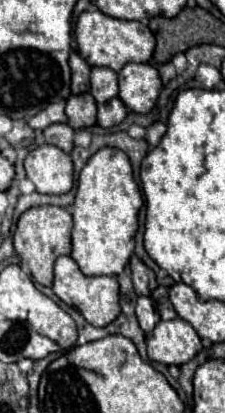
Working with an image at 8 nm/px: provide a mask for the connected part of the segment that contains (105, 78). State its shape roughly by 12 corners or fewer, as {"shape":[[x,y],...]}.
{"shape":[[92,68],[90,92],[98,104],[118,96],[118,74]]}

